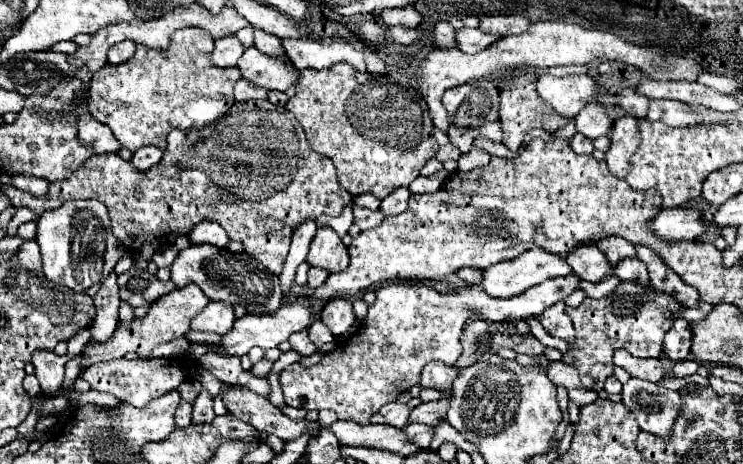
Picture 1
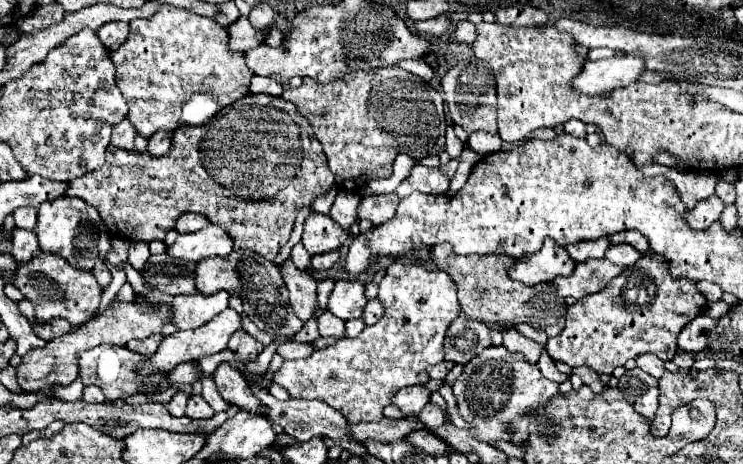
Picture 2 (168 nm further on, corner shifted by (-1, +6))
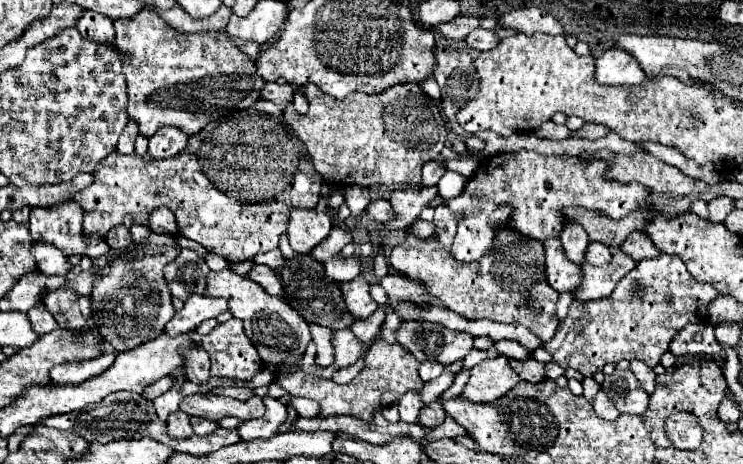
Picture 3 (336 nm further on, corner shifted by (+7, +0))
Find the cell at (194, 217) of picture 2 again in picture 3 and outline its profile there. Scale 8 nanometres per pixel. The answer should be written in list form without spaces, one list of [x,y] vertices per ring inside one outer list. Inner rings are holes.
[[[155,209],[149,215],[147,227],[155,233],[177,233],[177,221],[175,215],[167,209]]]

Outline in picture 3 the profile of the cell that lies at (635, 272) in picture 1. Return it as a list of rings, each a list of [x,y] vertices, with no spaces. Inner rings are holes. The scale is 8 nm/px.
[[[589,243],[585,261],[591,265],[599,265],[599,267],[607,265],[611,261],[611,247],[607,247],[603,243]]]

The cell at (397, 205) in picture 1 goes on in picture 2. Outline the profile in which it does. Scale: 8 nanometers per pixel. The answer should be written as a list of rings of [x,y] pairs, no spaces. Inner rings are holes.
[[[417,163],[411,169],[411,175],[401,181],[401,185],[397,187],[395,193],[401,199],[409,197],[413,191],[439,195],[439,193],[445,193],[449,189],[449,183],[451,183],[451,179],[439,167],[423,167]]]

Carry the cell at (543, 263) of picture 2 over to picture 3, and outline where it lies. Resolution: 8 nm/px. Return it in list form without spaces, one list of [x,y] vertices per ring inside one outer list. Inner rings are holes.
[[[559,239],[545,241],[545,257],[547,257],[547,281],[559,293],[575,291],[579,283],[583,283],[583,265],[571,263],[567,255],[563,255],[563,247]]]

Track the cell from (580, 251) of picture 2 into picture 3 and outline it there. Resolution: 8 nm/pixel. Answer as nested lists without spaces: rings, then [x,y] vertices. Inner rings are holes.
[[[573,219],[567,221],[567,227],[563,227],[561,241],[563,241],[565,255],[575,263],[583,263],[583,255],[585,255],[587,243],[589,243],[589,235],[577,221],[573,221]]]

